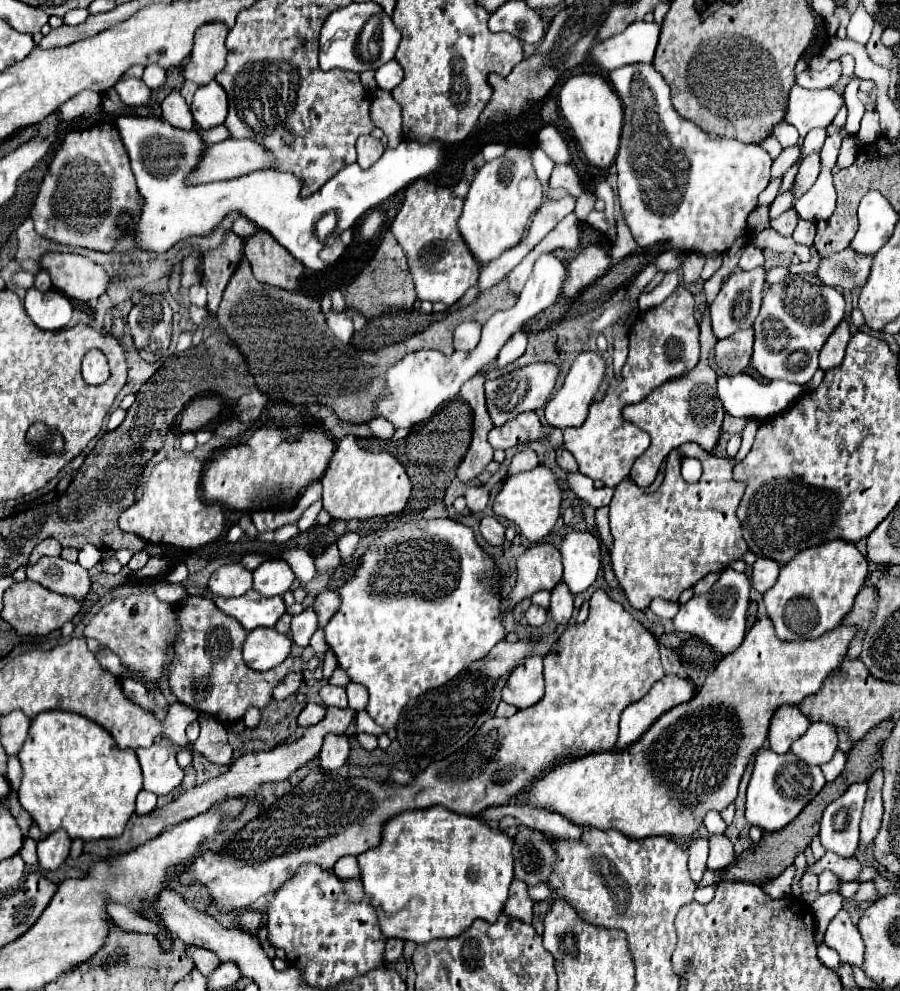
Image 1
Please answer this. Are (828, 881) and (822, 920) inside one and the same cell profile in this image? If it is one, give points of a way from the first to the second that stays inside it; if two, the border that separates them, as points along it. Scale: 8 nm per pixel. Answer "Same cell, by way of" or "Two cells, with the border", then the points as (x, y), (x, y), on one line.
Two cells, with the border (810, 904), (814, 902), (815, 899), (817, 899), (817, 895), (825, 894), (826, 892), (832, 890), (837, 890)

